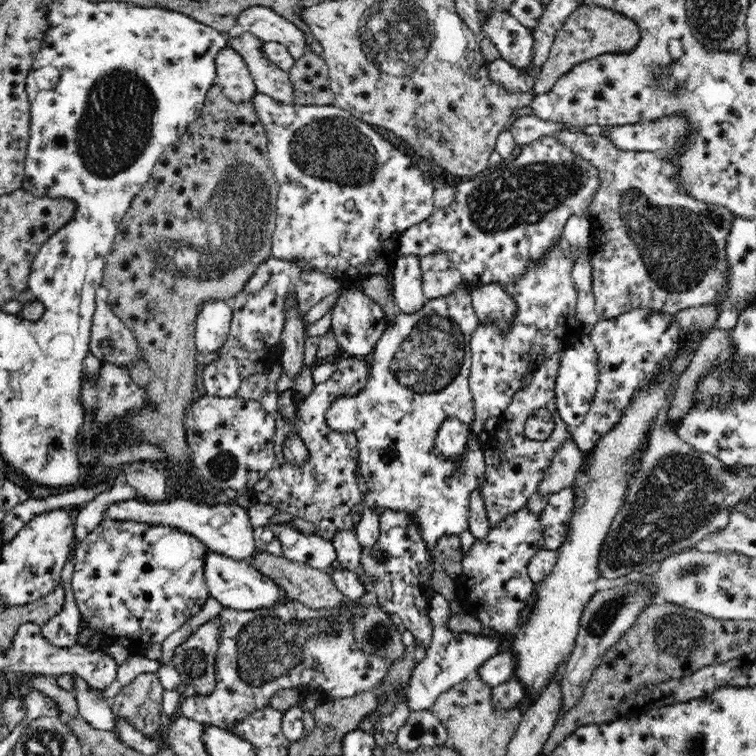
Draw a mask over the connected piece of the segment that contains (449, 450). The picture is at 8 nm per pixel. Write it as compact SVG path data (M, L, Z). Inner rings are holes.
M449 417L442 427L438 428L435 436L435 448L450 460L464 460L466 458L466 446L468 435L471 433L470 426Z

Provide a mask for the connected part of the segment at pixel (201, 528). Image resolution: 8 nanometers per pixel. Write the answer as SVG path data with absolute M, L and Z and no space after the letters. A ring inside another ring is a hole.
M130 499L109 504L106 507L105 518L112 520L133 520L144 524L162 524L167 527L176 527L188 532L202 541L212 552L228 556L236 560L249 561L257 548L253 538L251 518L247 508L240 507L234 501L220 503L214 506L202 506L188 500L175 500L172 502L144 502L144 500Z

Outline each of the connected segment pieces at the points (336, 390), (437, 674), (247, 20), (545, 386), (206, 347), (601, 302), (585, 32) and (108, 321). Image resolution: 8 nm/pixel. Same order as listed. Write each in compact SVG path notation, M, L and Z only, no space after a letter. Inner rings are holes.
M347 355L338 358L336 366L338 370L332 374L330 379L314 387L308 396L301 397L297 395L294 398L297 402L301 402L296 420L286 422L278 413L275 414L277 426L273 436L275 452L273 467L260 482L254 484L249 494L260 504L269 504L279 512L288 512L288 514L302 518L306 522L312 522L315 526L314 534L330 541L336 536L336 532L340 532L340 530L355 530L355 525L350 518L349 512L353 506L361 502L363 495L362 490L358 487L358 476L361 474L358 469L358 454L356 454L358 441L355 438L354 431L340 432L330 429L328 423L326 423L326 412L340 396L354 396L354 394L361 392L366 387L371 372L369 364ZM292 435L298 435L298 438L302 439L302 442L306 445L306 450L309 452L308 459L302 465L286 464L285 462L285 457L283 456L284 442Z
M431 590L428 595L430 596L428 598L428 616L433 626L433 637L426 648L425 657L415 664L407 686L406 704L410 712L420 709L430 710L437 696L452 685L476 675L482 663L499 653L497 650L502 648L502 644L507 644L506 649L508 649L515 634L512 632L502 635L492 630L476 634L452 632L448 630L448 620L452 616L449 602L436 591Z
M252 6L237 16L237 29L251 32L265 42L278 42L298 60L308 49L304 31L271 8Z
M556 352L554 356L550 356L541 367L538 367L533 372L532 381L526 387L520 388L514 394L512 403L508 406L508 409L502 416L499 417L498 426L489 433L490 438L487 443L484 444L483 454L485 456L486 481L480 486L480 490L482 500L484 501L484 507L486 507L486 516L492 527L495 527L500 523L506 515L526 507L528 498L537 492L538 486L540 486L542 478L545 476L545 470L548 468L557 448L561 447L561 444L565 443L565 440L570 436L570 433L568 433L569 427L561 420L556 407L555 383L556 378L558 377L561 356L562 352ZM540 408L544 408L552 414L555 421L555 428L545 441L533 441L525 435L525 423L531 414Z
M231 301L202 302L195 322L197 352L206 354L220 350L230 330L232 312Z
M556 130L553 135L557 140L561 140L565 146L570 147L574 155L580 155L583 159L589 160L592 166L598 169L600 184L598 192L590 202L589 214L591 222L591 240L589 242L589 251L592 263L592 290L596 297L596 314L600 319L613 319L622 313L630 312L637 308L648 308L660 313L675 314L686 308L698 308L698 306L708 306L708 304L720 304L722 296L726 296L726 270L728 270L728 261L726 261L726 236L730 232L732 222L737 214L730 211L729 208L708 204L694 199L693 196L686 194L686 187L682 187L682 181L678 179L678 167L667 157L659 156L653 152L627 151L616 147L612 140L601 135L587 135L579 132L570 132L569 130Z
M579 6L556 33L550 54L542 64L542 70L530 91L535 95L548 92L553 84L576 64L608 52L629 51L638 44L640 37L638 25L622 13L600 6Z
M100 285L95 299L90 337L91 354L101 362L122 368L130 368L130 363L144 360L132 331L113 313L108 289Z

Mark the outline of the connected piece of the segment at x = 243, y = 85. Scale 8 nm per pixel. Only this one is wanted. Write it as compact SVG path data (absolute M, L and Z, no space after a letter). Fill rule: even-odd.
M229 46L222 48L222 50L218 52L218 56L216 56L215 84L221 86L226 98L232 100L234 104L238 104L238 102L251 102L257 92L255 82L253 81L245 60Z

